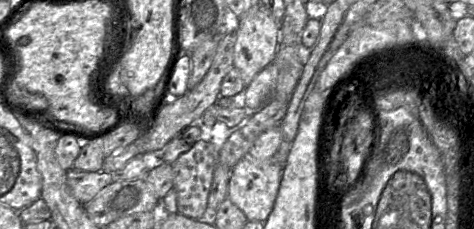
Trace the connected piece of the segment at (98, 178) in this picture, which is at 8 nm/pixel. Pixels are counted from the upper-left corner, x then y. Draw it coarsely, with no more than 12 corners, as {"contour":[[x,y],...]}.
{"contour":[[71,169],[69,192],[88,204],[111,183],[112,174]]}

